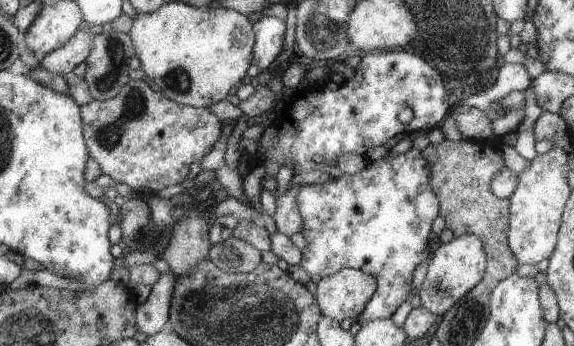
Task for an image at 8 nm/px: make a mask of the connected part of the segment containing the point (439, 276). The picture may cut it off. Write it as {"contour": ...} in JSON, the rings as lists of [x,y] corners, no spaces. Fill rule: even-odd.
{"contour":[[[466,234],[454,237],[449,243],[437,243],[427,277],[418,293],[422,306],[434,315],[444,316],[483,281],[488,270],[488,259],[484,241],[475,235]]]}

